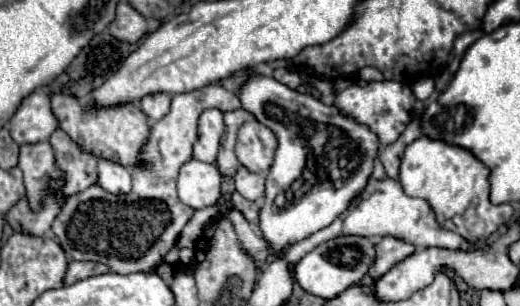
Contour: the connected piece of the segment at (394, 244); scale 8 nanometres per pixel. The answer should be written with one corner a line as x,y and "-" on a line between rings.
383,236
377,244
375,244
375,262
369,268
369,276
373,278
373,282
377,282
383,274
387,274
397,262
405,260
409,254
413,254
415,246
393,238
393,236

